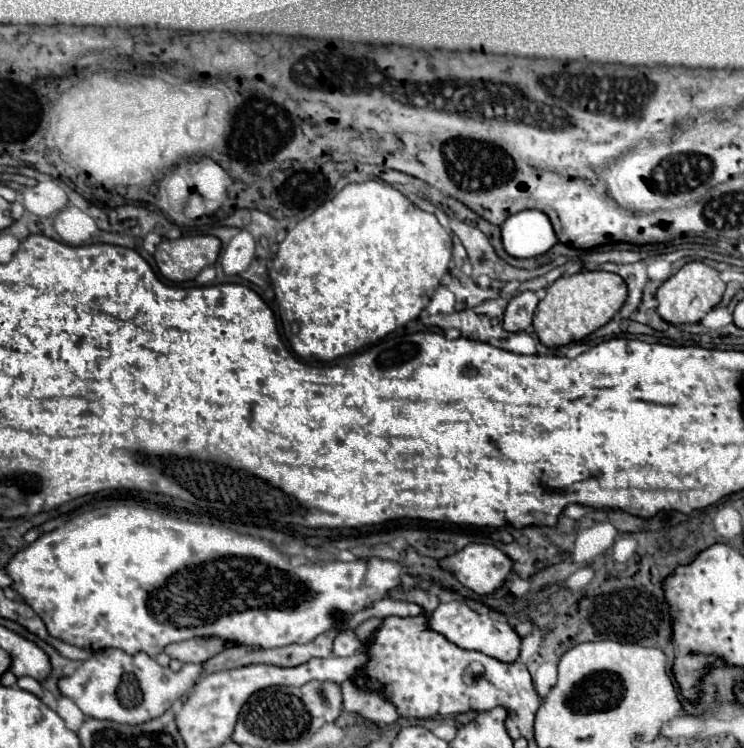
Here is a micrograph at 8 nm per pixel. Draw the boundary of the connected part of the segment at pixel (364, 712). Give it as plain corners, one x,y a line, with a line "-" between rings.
353,679
345,681
347,684
341,686
341,692
345,697
345,711
361,715
369,723
375,723
377,727
391,725
399,719
393,703
379,695
377,691
361,691

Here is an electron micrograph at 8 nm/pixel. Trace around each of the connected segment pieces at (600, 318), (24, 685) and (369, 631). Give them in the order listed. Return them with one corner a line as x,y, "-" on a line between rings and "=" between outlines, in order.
581,271
575,275
563,275
553,285
547,287
545,299
539,301
539,307
533,317
533,329
539,341
545,347
559,347
573,341
581,341
607,321
621,309
627,297
625,281
607,271
=
19,677
17,685
19,685
23,691
29,691
29,693
33,693
33,695
37,695
37,697
43,695
43,689
41,689
39,681
33,679
33,677
=
367,619
365,623
361,623
361,625
355,629
355,633
357,633
357,637
361,639
363,645
371,639
371,635
375,633
375,629
377,629
379,625
381,625
381,619

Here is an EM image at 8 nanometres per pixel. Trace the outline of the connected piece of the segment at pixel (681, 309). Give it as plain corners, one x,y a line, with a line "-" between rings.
691,261
691,263
685,263
675,275
671,275
657,289
656,299
659,301
657,313
661,315
661,319
673,325
699,323
721,301
723,293
725,293
725,283
721,281
719,271
701,261

